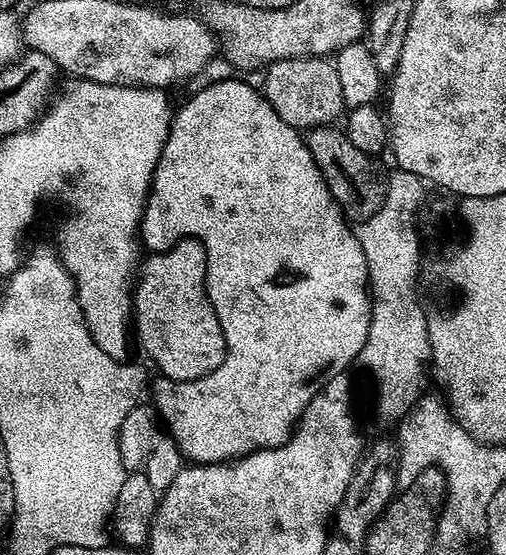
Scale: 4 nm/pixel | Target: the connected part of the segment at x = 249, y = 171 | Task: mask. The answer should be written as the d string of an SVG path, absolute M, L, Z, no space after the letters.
M225 79L222 83L213 83L210 87L202 89L198 95L193 95L181 108L176 108L175 114L172 116L169 125L169 136L167 141L163 145L161 150L161 156L157 162L157 168L153 174L153 185L149 189L149 198L145 204L145 212L141 214L141 226L139 228L139 239L143 244L146 252L162 252L168 250L170 244L175 244L183 238L192 237L200 241L202 246L205 247L206 257L208 259L208 290L209 299L211 305L214 306L215 313L218 315L219 323L222 326L223 333L226 337L226 355L221 365L209 376L204 377L201 380L191 380L186 383L177 383L174 380L169 380L164 377L157 377L157 380L152 380L151 383L151 395L153 391L153 400L151 400L152 406L155 408L164 428L173 436L174 442L177 443L177 450L181 452L182 456L190 464L195 463L224 463L226 461L232 461L241 458L242 455L249 455L253 451L260 451L262 449L268 449L271 447L279 447L286 439L289 438L291 432L294 430L295 424L301 414L304 411L305 406L313 400L313 396L317 394L319 390L319 383L315 380L320 380L322 376L328 377L334 373L341 373L346 370L345 366L349 362L356 360L361 354L363 345L367 341L367 333L369 332L369 322L371 321L371 313L369 308L371 306L371 296L369 293L369 274L367 273L367 261L363 257L363 249L359 245L354 228L347 222L346 212L343 210L342 204L335 198L334 192L326 186L325 178L321 176L321 168L317 165L314 152L309 152L307 144L301 140L302 132L296 127L287 125L287 121L283 121L283 117L279 117L279 113L275 113L275 109L271 104L265 100L264 94L260 90L257 91L253 87L248 87L245 83L240 83L237 79Z

